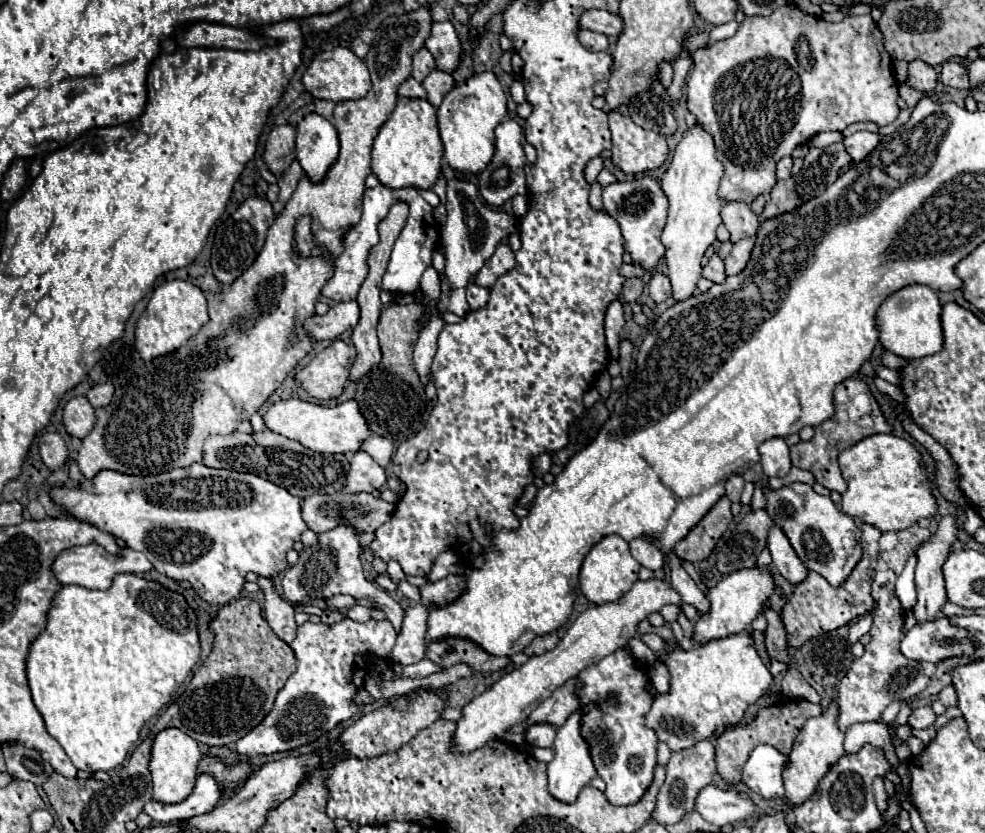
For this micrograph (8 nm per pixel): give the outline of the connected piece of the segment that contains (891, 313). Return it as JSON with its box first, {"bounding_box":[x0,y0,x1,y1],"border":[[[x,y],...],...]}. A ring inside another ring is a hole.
{"bounding_box":[878,284,942,358],"border":[[[912,284],[892,294],[878,310],[880,344],[902,358],[924,358],[942,350],[942,322],[940,322],[940,300],[938,294],[922,284]]]}

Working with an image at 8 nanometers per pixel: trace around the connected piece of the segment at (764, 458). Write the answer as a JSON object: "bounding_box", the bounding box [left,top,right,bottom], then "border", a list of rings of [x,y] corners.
{"bounding_box":[760,438,790,476],"border":[[[770,438],[760,446],[760,464],[764,476],[786,476],[790,470],[790,452],[784,438]]]}

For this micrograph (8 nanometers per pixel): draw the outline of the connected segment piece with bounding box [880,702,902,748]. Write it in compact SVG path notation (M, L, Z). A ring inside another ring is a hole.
M894 702L894 704L890 704L890 706L882 712L882 716L880 716L880 722L886 724L888 730L890 730L890 742L894 744L894 748L900 746L900 738L896 736L896 714L898 714L900 706L902 706L902 702Z

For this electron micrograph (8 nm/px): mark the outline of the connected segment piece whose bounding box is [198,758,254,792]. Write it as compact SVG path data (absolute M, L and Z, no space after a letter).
M202 758L198 770L214 774L216 780L222 784L222 790L226 790L226 792L236 790L254 772L248 764L236 764L234 768L228 768L224 762L220 762L216 758Z

